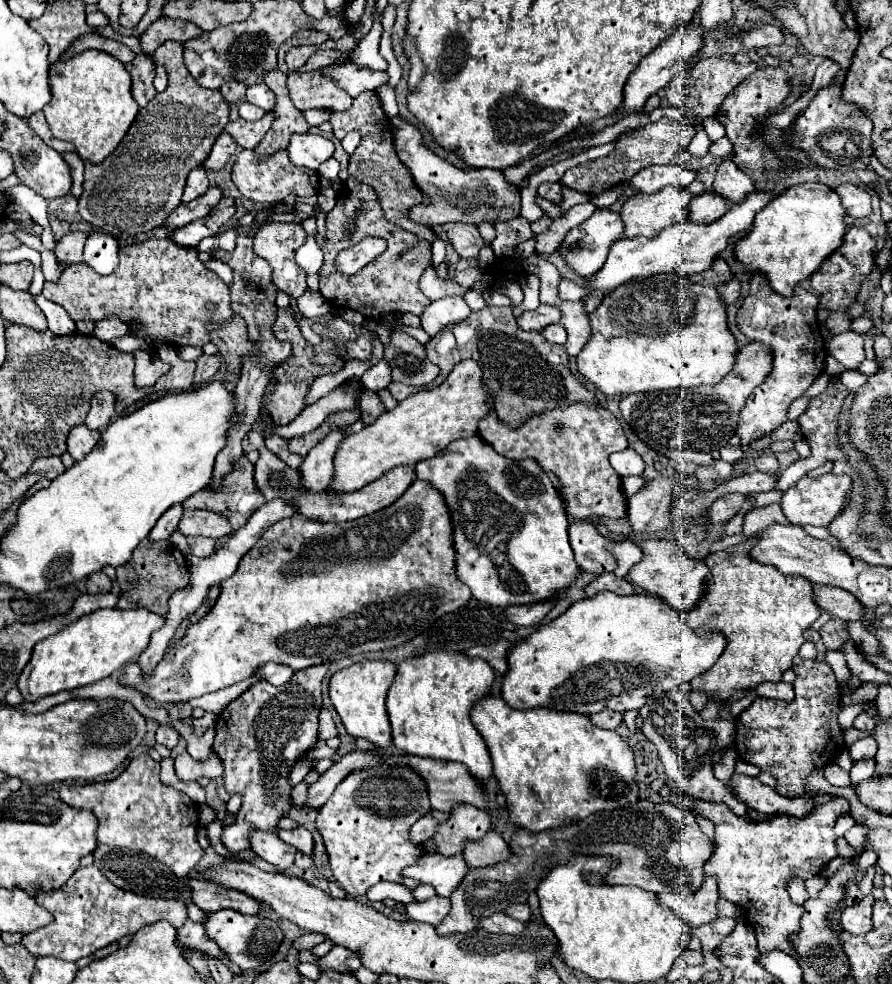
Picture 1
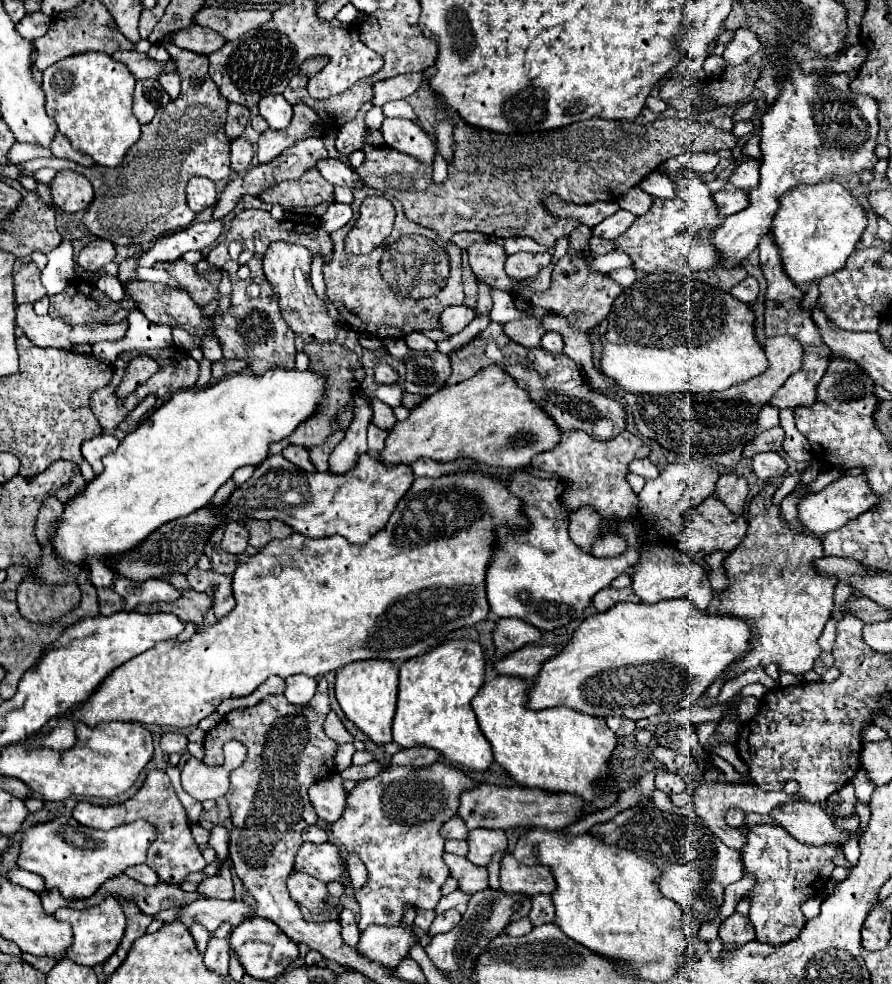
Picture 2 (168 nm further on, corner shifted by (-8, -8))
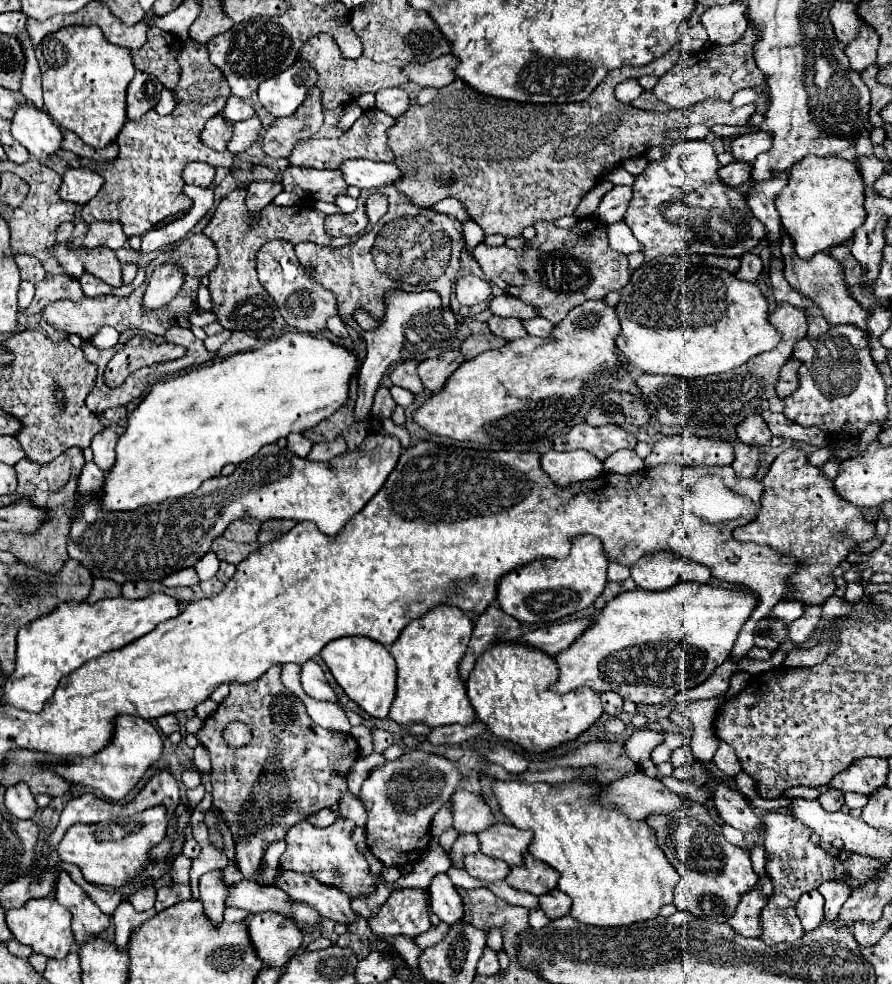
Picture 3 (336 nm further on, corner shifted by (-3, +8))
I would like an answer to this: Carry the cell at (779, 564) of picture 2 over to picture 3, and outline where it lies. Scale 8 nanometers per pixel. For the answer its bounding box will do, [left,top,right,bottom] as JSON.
[735,448,875,606]

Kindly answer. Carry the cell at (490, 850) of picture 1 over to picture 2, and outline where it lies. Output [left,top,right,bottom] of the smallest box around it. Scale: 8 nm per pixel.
[500,854,556,896]

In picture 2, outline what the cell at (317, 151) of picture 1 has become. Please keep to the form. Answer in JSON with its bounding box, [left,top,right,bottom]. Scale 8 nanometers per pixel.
[316,158,362,186]

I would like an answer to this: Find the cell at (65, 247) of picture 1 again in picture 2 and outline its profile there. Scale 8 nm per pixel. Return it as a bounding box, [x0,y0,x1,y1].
[78,240,114,272]

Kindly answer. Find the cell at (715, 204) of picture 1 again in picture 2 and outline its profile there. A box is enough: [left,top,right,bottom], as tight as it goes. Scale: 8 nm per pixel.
[714,190,748,216]

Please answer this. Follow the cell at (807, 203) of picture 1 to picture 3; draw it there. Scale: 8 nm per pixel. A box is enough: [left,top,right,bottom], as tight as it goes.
[777,156,865,258]

